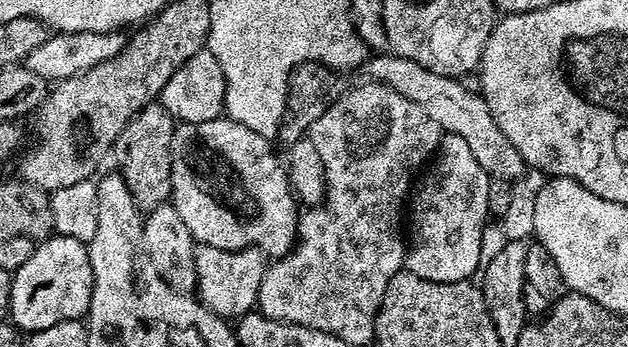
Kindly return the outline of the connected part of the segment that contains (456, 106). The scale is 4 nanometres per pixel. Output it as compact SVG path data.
M391 55L373 56L367 62L367 69L373 82L390 87L398 91L398 95L418 103L418 107L422 107L422 111L426 111L426 115L430 115L430 119L434 119L434 123L438 123L444 133L453 133L466 139L474 159L478 159L482 171L486 171L489 178L513 183L523 178L520 176L526 172L526 166L522 155L518 155L518 147L514 147L514 143L510 143L510 139L502 135L498 123L494 123L494 115L490 115L490 107L484 102L483 96L476 91L471 93L464 86L463 80L443 77L410 59Z

